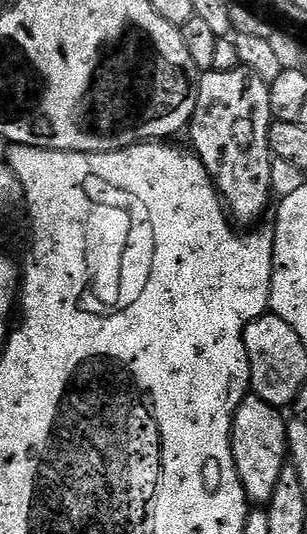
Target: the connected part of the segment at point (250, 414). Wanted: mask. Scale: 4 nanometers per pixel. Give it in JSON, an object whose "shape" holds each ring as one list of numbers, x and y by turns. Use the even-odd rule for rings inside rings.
{"shape":[[249,394,241,402,231,419,231,449,233,462,237,466,237,474,241,478,241,486,245,490,248,501,255,506,266,506,273,498,273,490,277,490,277,478,281,478,281,470,289,462,287,451,287,425,283,420,284,413,261,397]]}

